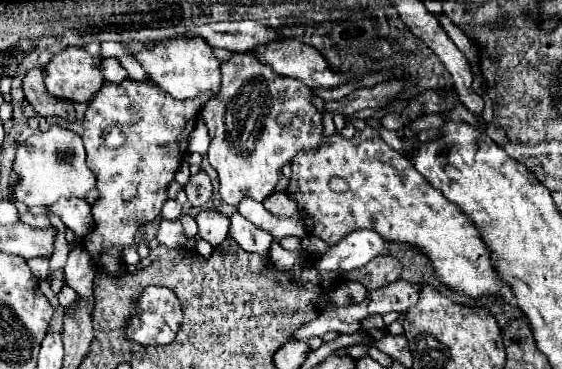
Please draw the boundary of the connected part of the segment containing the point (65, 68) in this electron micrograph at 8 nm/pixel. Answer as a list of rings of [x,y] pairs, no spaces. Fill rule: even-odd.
[[[64,47],[44,67],[44,85],[60,99],[86,103],[102,83],[100,57],[92,57],[84,47]]]

